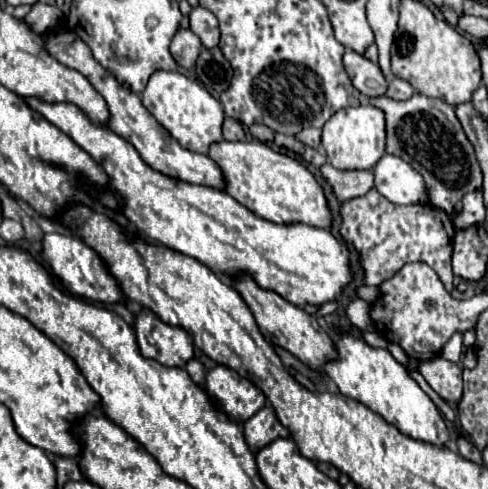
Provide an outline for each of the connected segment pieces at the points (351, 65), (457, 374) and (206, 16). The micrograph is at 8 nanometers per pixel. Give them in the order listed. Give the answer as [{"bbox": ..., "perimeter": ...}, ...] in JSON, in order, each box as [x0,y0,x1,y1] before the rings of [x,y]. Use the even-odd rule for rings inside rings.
[{"bbox":[343,48,387,98],"perimeter":[[[347,48],[345,54],[343,54],[343,66],[345,66],[345,72],[349,74],[353,86],[363,96],[373,98],[373,96],[383,96],[385,94],[387,80],[381,74],[381,68],[377,64],[373,64],[365,56]]]},{"bbox":[419,358,463,402],"perimeter":[[[431,358],[419,364],[419,372],[429,382],[429,386],[447,402],[459,402],[463,394],[461,368],[443,358]]]},{"bbox":[189,6,219,48],"perimeter":[[[197,6],[189,14],[189,20],[191,20],[191,30],[201,38],[205,48],[215,48],[219,44],[219,22],[213,12]]]}]

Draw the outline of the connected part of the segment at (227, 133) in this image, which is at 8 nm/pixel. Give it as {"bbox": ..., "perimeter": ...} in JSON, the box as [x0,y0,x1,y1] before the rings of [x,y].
{"bbox":[223,118,245,140],"perimeter":[[[225,118],[223,122],[223,138],[225,140],[243,140],[245,138],[245,130],[243,124],[235,118]]]}

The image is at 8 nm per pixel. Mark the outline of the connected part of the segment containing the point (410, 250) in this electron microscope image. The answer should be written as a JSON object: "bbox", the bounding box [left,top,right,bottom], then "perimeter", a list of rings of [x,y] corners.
{"bbox":[339,188,453,292],"perimeter":[[[371,188],[371,192],[357,196],[355,200],[345,200],[341,202],[339,208],[341,214],[341,228],[339,234],[341,238],[349,244],[353,244],[353,248],[359,254],[359,264],[363,268],[363,282],[367,286],[379,286],[381,282],[389,280],[391,276],[395,276],[395,272],[399,272],[399,268],[403,268],[409,262],[425,262],[429,264],[437,276],[441,278],[441,282],[445,284],[447,292],[453,290],[453,272],[451,272],[451,244],[453,244],[453,220],[441,210],[435,208],[431,204],[407,204],[407,206],[397,206],[393,202],[389,202],[387,198],[383,198],[375,188]]]}

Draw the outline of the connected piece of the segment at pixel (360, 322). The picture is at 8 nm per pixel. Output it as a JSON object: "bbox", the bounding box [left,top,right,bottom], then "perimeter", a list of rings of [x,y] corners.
{"bbox":[345,298,373,330],"perimeter":[[[353,298],[349,302],[349,306],[345,308],[345,316],[357,328],[361,328],[361,330],[373,330],[373,324],[371,324],[371,318],[369,318],[369,304],[365,300]]]}

